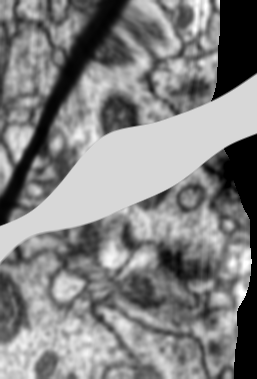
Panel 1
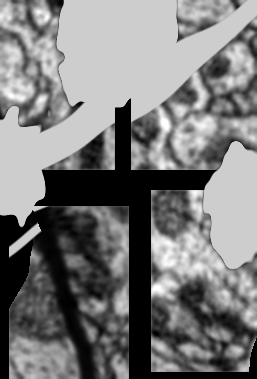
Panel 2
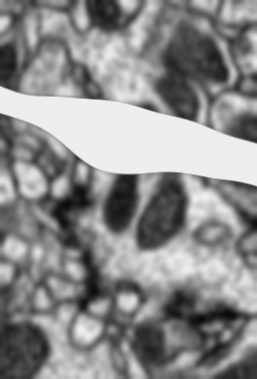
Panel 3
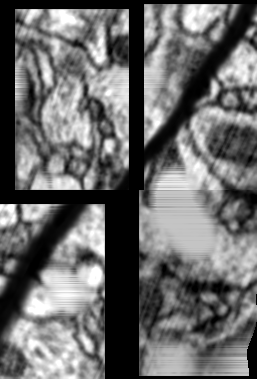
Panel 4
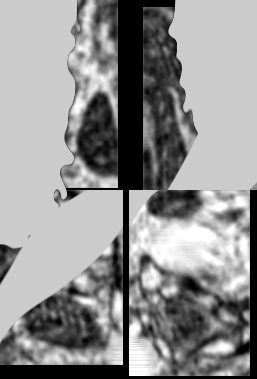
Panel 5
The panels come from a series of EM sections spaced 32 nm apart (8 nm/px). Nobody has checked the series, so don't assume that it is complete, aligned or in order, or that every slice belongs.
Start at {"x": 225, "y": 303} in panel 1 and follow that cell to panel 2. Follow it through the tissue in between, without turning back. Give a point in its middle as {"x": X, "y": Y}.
{"x": 236, "y": 352}

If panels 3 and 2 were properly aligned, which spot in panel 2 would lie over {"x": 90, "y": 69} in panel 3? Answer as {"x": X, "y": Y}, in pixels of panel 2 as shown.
{"x": 43, "y": 64}

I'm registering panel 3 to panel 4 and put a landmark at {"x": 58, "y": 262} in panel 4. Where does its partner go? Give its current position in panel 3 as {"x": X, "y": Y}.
{"x": 103, "y": 296}

